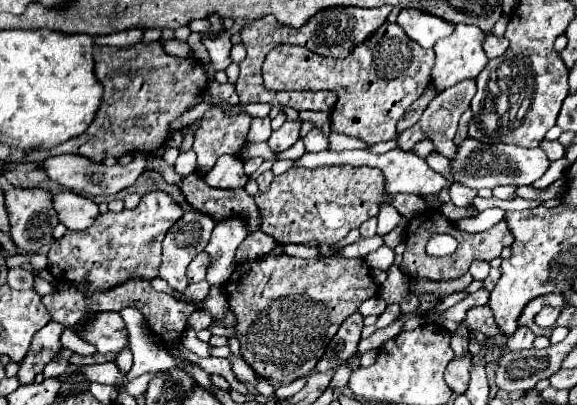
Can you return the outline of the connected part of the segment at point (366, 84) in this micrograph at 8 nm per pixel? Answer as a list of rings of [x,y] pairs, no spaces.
[[[385,22],[347,58],[325,58],[305,46],[279,44],[265,58],[263,80],[269,90],[333,90],[337,104],[331,110],[331,130],[375,144],[397,136],[395,124],[431,82],[433,62],[433,50],[415,44],[397,22]]]

